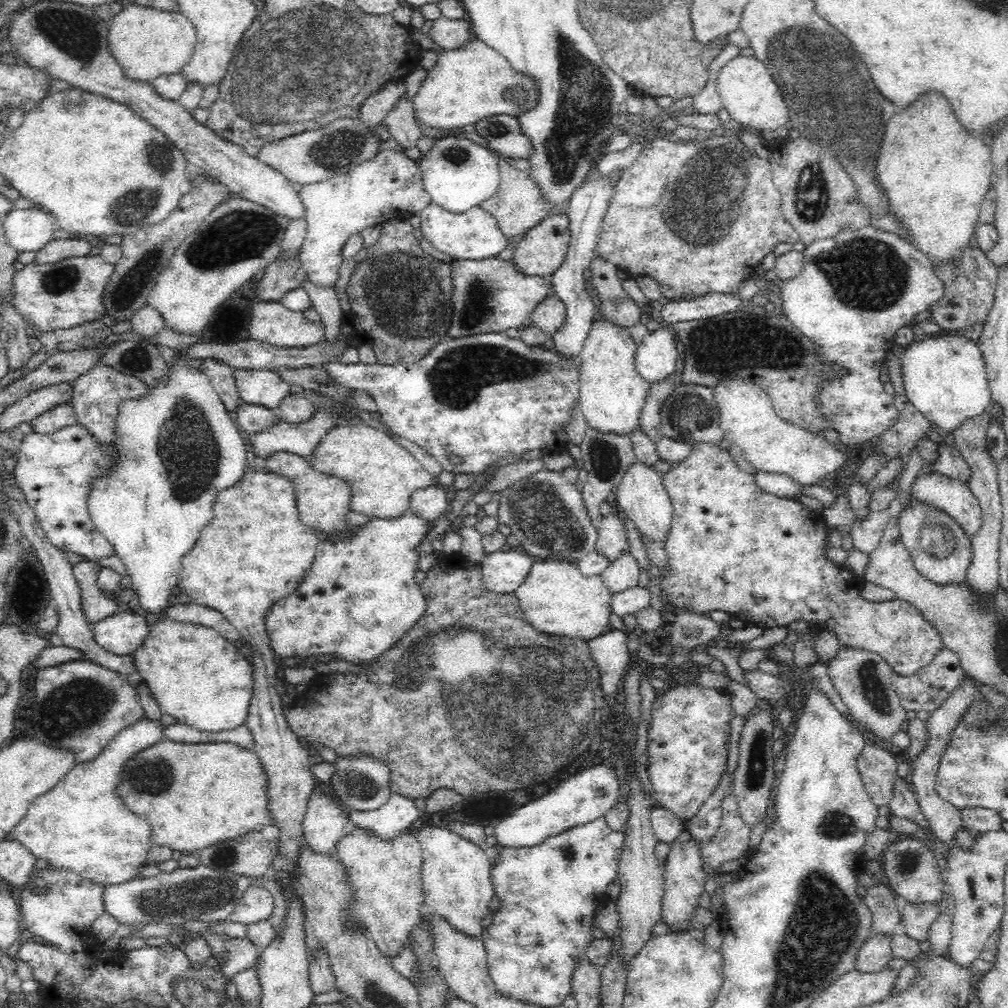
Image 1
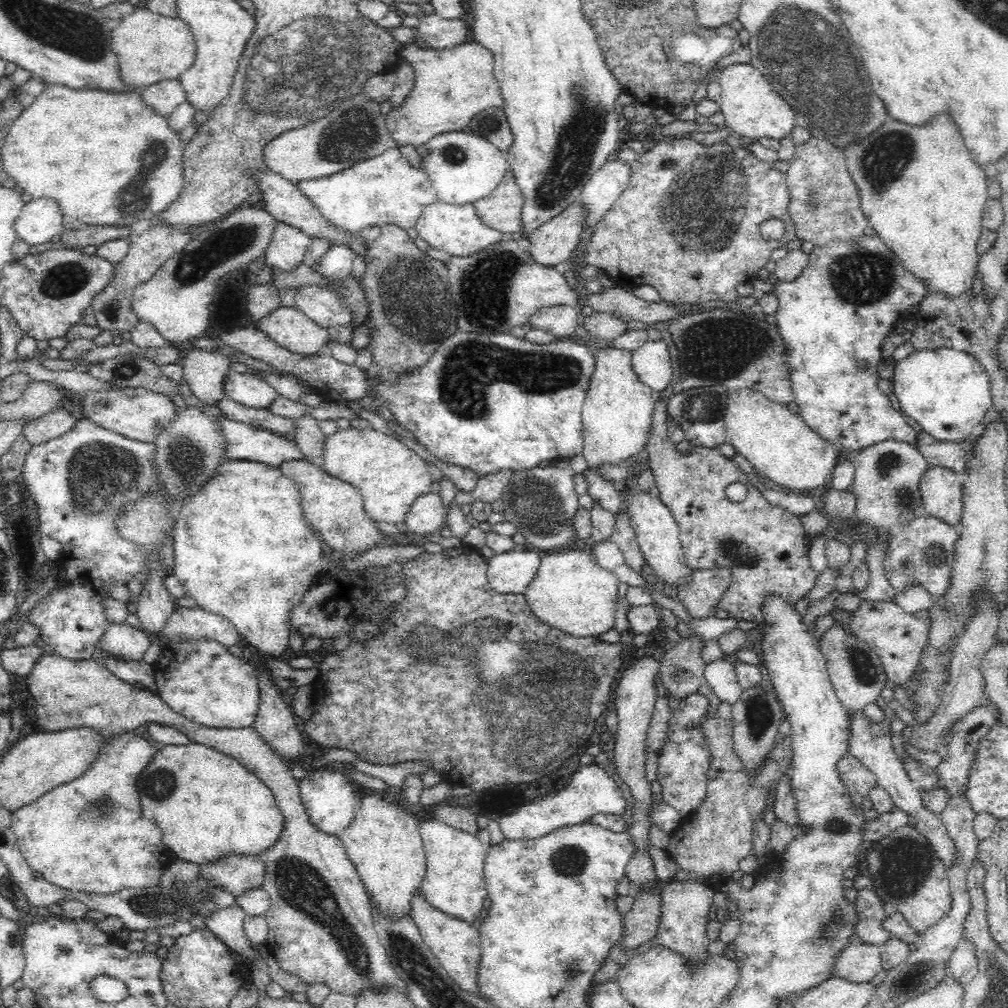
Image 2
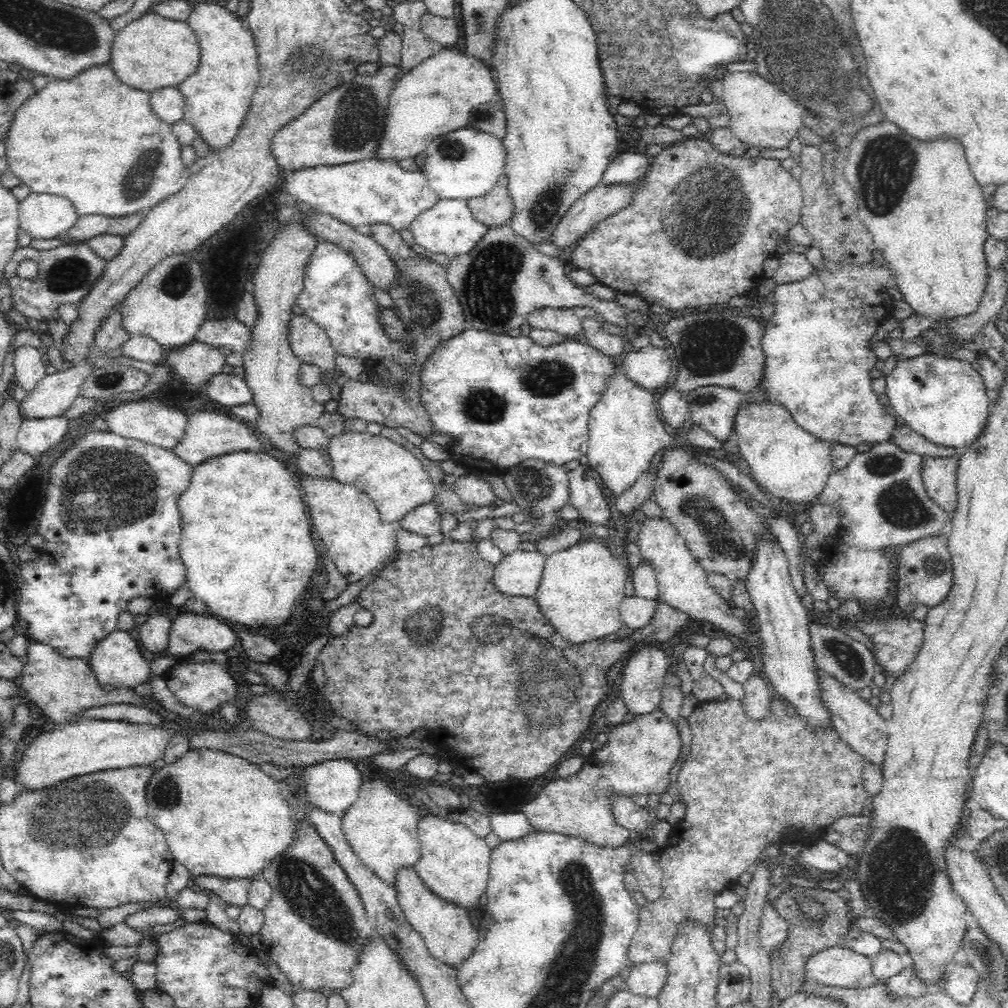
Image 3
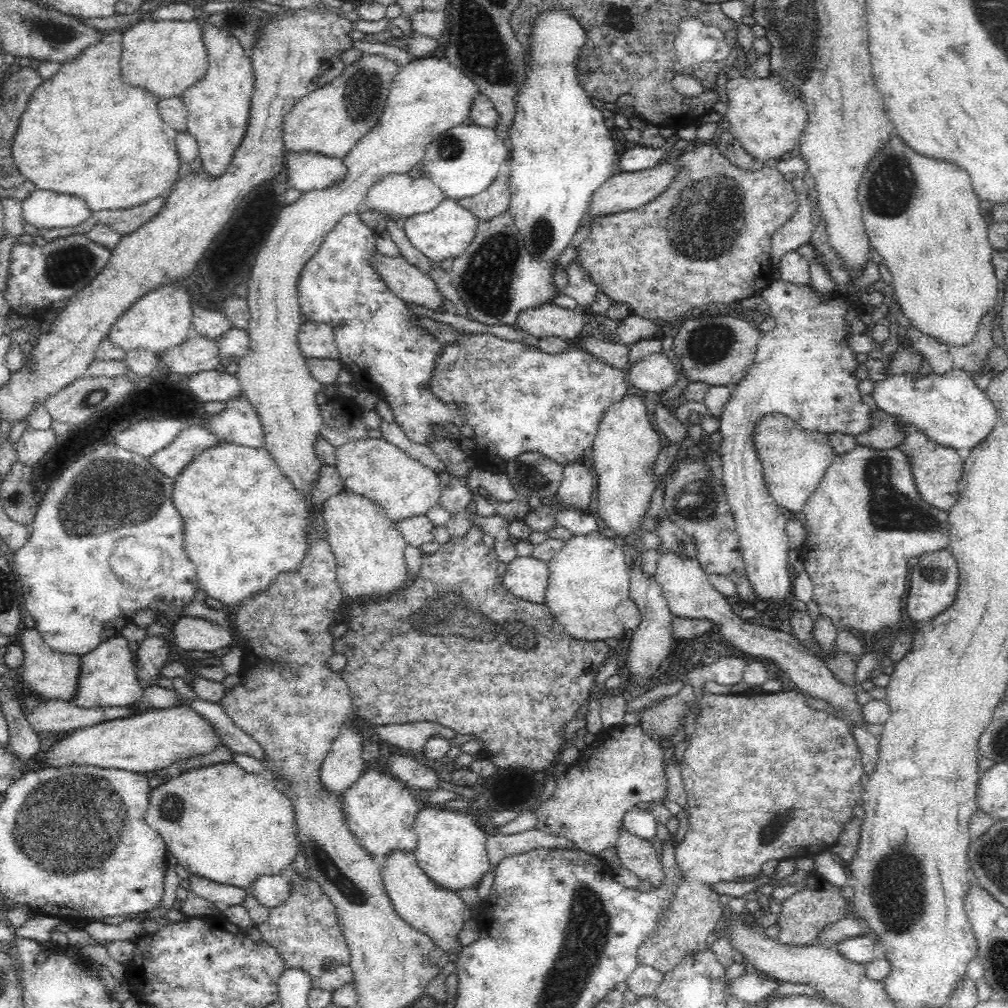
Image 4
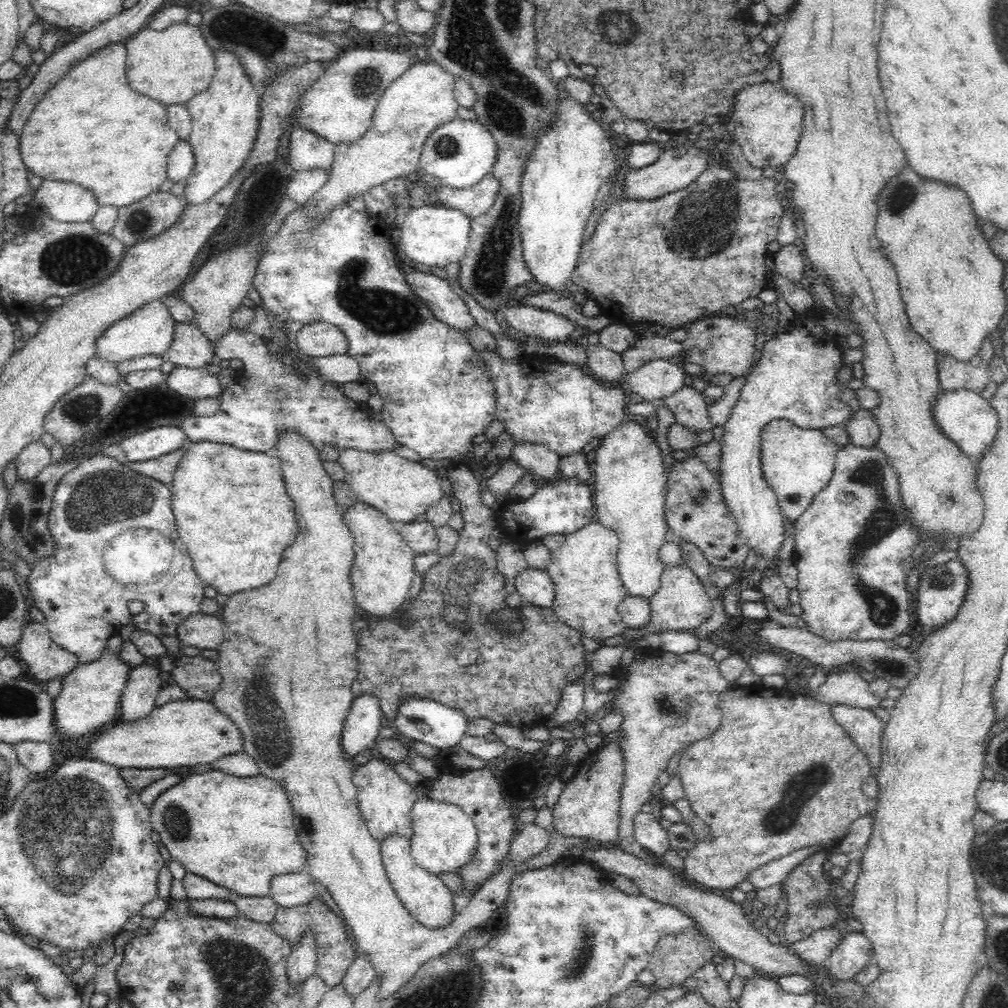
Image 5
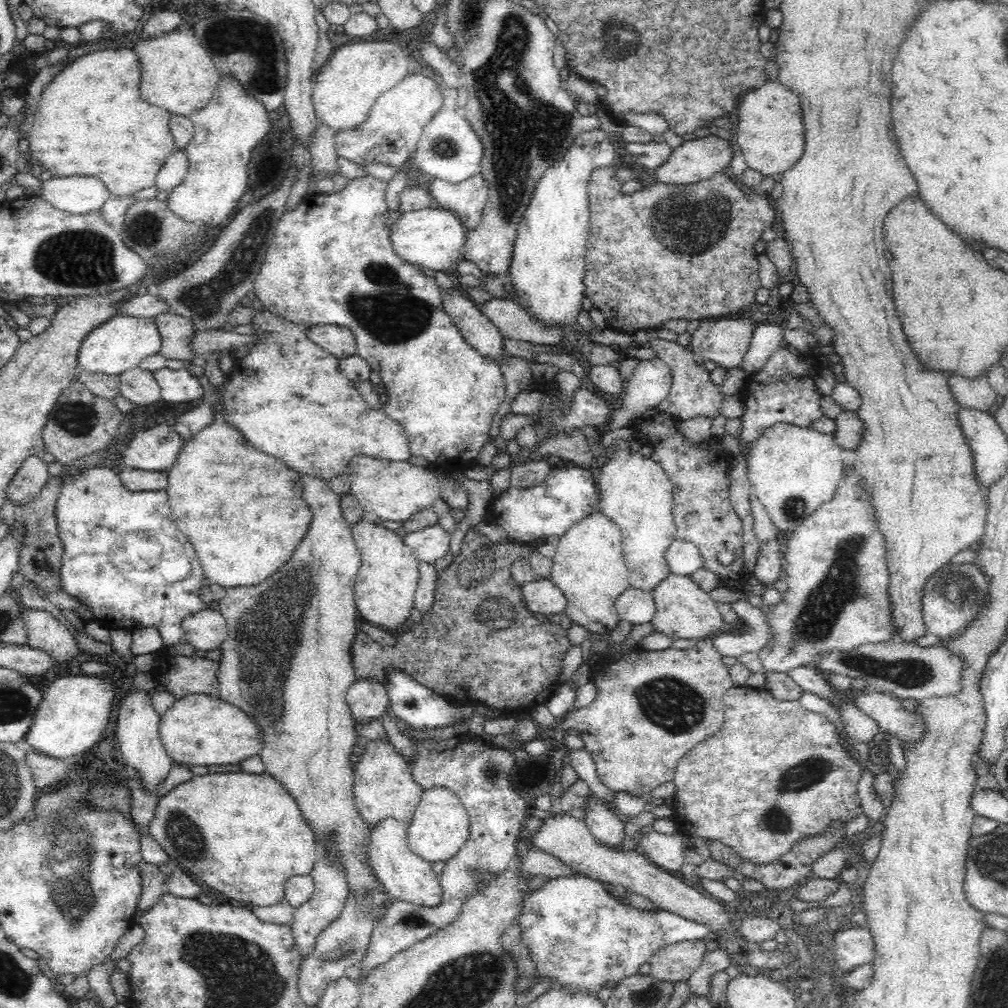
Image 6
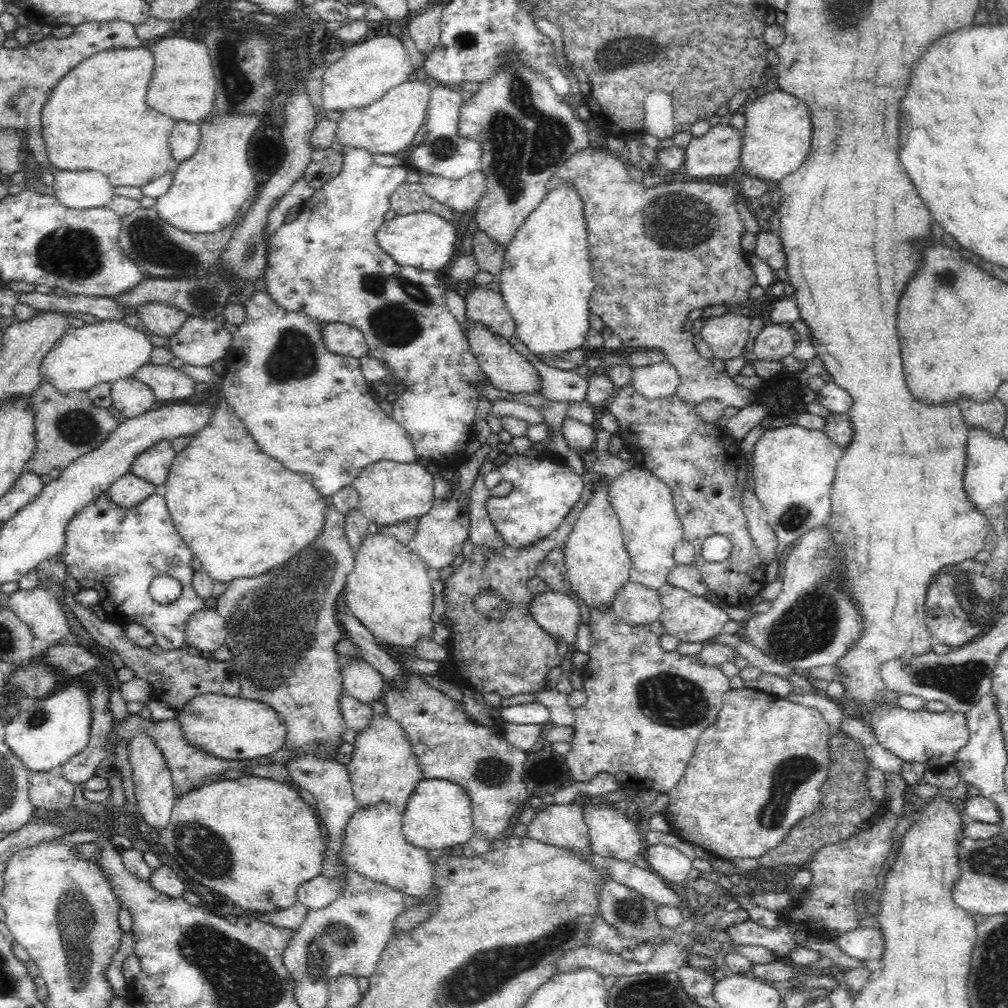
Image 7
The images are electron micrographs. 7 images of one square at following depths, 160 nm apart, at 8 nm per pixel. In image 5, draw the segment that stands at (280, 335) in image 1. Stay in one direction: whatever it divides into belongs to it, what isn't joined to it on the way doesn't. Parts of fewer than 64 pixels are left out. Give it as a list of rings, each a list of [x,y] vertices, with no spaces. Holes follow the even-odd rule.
[[[330,323],[303,325],[295,336],[295,350],[308,357],[347,354],[349,344],[343,332]]]

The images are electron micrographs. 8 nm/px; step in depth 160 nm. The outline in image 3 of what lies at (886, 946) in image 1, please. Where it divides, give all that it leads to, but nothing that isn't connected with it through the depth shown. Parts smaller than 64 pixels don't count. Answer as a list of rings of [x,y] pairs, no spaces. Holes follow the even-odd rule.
[[[840,946],[826,948],[806,958],[806,962],[804,962],[804,980],[848,989],[865,989],[878,982],[872,974],[871,958],[855,953],[847,946],[844,948]]]

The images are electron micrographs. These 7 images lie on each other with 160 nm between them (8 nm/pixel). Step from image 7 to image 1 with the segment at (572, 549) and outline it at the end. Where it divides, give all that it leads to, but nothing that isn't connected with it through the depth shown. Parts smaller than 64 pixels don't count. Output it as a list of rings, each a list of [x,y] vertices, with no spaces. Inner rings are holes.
[[[536,559],[515,595],[527,622],[546,635],[584,639],[588,642],[611,628],[608,617],[611,614],[613,594],[602,580],[601,574],[584,576],[577,563]]]

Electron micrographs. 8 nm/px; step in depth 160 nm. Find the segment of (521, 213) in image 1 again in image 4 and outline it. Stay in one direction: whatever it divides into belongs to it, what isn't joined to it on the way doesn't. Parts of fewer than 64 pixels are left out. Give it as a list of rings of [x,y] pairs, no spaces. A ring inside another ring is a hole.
[[[509,164],[501,167],[501,172],[490,184],[490,187],[477,196],[456,200],[464,209],[469,210],[477,221],[485,222],[507,212],[511,203]]]

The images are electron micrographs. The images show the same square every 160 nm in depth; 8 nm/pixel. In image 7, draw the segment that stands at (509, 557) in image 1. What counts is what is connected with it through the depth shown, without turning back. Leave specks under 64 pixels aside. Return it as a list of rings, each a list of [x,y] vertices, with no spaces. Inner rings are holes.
[[[546,591],[533,595],[529,611],[542,629],[557,643],[574,646],[582,625],[576,602],[558,591]]]

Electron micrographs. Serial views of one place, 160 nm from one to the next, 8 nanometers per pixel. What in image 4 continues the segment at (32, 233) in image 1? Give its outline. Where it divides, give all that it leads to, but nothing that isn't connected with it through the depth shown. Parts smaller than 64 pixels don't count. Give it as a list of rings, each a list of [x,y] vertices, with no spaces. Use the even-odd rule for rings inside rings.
[[[36,189],[22,201],[22,218],[34,228],[76,227],[94,213],[82,198]]]

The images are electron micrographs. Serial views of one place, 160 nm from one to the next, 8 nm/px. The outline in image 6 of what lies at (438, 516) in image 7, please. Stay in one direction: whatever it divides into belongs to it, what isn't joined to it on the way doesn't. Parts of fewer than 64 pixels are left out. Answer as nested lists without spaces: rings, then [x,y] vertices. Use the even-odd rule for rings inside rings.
[[[437,522],[428,524],[426,528],[408,533],[403,538],[403,541],[406,546],[412,549],[414,556],[419,561],[424,561],[428,564],[434,564],[436,560],[444,558],[450,552],[450,547],[448,546],[450,535]]]

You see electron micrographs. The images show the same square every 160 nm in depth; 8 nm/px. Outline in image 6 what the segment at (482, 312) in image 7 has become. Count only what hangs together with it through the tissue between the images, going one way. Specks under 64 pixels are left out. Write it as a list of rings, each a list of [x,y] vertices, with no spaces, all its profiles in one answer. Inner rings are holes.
[[[492,297],[487,302],[479,303],[478,308],[501,332],[504,339],[523,340],[534,344],[559,344],[562,340],[560,327],[544,327],[512,299]]]

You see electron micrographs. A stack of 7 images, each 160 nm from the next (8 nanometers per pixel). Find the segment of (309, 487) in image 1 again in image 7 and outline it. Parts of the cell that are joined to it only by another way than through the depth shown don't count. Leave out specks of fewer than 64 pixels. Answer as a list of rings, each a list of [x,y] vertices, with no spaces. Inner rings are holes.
[[[378,532],[365,536],[355,553],[353,570],[345,582],[345,601],[349,612],[368,632],[382,644],[413,653],[421,637],[432,641],[435,632],[435,623],[430,619],[433,600],[429,569],[408,545]]]

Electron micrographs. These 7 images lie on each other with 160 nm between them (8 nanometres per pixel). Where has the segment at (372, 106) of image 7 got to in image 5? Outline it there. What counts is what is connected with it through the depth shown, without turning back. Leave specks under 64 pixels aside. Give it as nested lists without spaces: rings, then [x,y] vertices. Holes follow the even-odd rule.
[[[417,62],[399,76],[378,99],[372,124],[353,144],[335,146],[330,180],[305,205],[310,216],[322,216],[350,196],[360,197],[373,186],[419,171],[419,157],[426,138],[434,128],[454,119],[458,103],[454,98],[454,75],[436,62]]]

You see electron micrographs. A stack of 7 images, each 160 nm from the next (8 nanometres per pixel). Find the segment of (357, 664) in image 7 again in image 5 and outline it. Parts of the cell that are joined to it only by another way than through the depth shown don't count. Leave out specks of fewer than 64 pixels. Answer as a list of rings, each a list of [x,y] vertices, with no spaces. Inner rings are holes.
[[[374,695],[355,697],[343,724],[341,748],[350,760],[373,746],[376,736],[386,724],[380,701]]]

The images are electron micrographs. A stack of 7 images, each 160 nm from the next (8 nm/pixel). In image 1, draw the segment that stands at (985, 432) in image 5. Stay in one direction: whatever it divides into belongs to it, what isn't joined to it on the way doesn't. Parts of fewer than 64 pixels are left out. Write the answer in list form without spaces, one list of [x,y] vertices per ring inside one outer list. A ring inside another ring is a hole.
[[[945,336],[908,344],[900,355],[902,381],[908,402],[928,419],[933,429],[945,437],[962,427],[971,418],[980,416],[992,402],[983,354],[978,343],[962,336]]]

